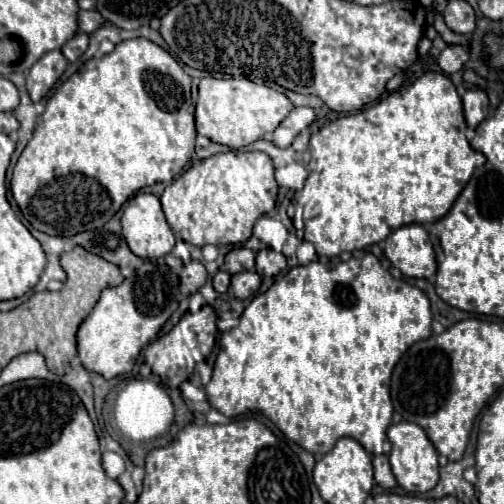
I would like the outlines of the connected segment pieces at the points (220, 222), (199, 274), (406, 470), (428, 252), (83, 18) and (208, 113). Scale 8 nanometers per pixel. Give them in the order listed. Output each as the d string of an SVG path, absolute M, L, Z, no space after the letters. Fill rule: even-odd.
M228 151L192 165L164 189L160 201L174 235L196 247L208 243L220 247L248 241L254 221L274 209L276 195L278 183L268 155L262 151Z
M192 261L180 271L180 293L192 295L206 283L206 267L200 261Z
M402 421L398 425L390 425L386 435L392 443L392 451L388 457L390 457L390 467L398 485L402 485L410 493L430 491L438 483L438 453L434 445L430 443L430 439L426 437L424 429L414 423Z
M404 225L386 237L384 255L406 277L430 279L436 273L434 249L422 225Z
M80 11L78 15L78 25L82 33L94 33L96 29L100 29L106 23L106 19L98 13L98 11Z
M207 76L200 79L198 85L196 131L214 143L240 149L268 137L268 133L272 133L292 109L294 105L284 93L270 89L262 81L248 77L223 79Z

